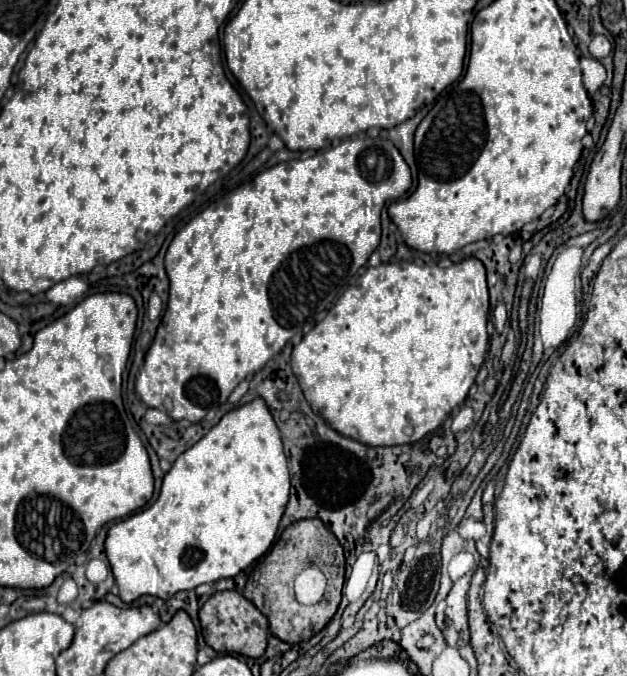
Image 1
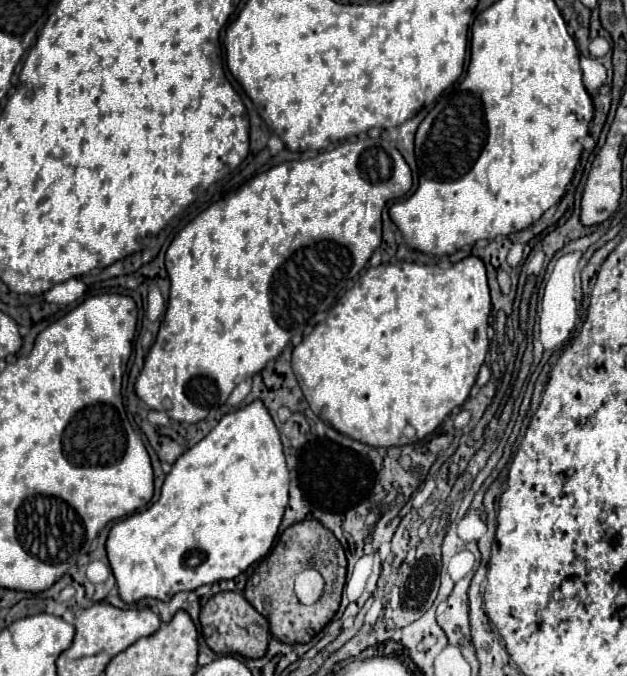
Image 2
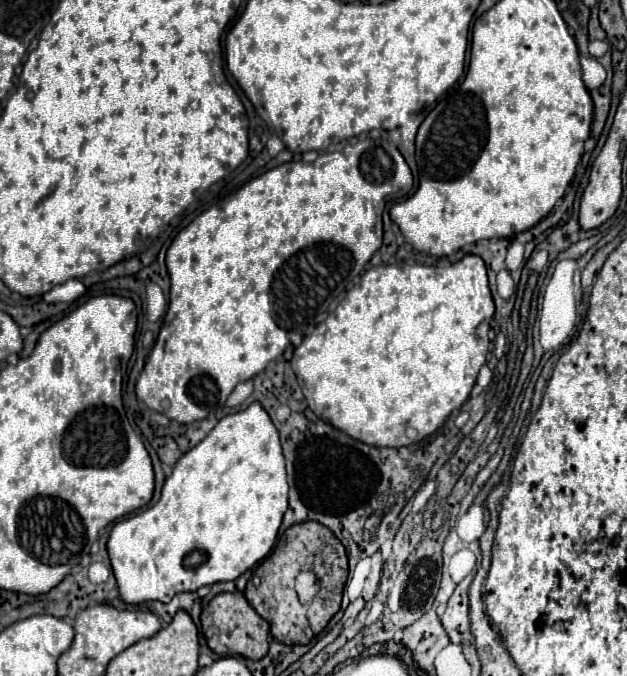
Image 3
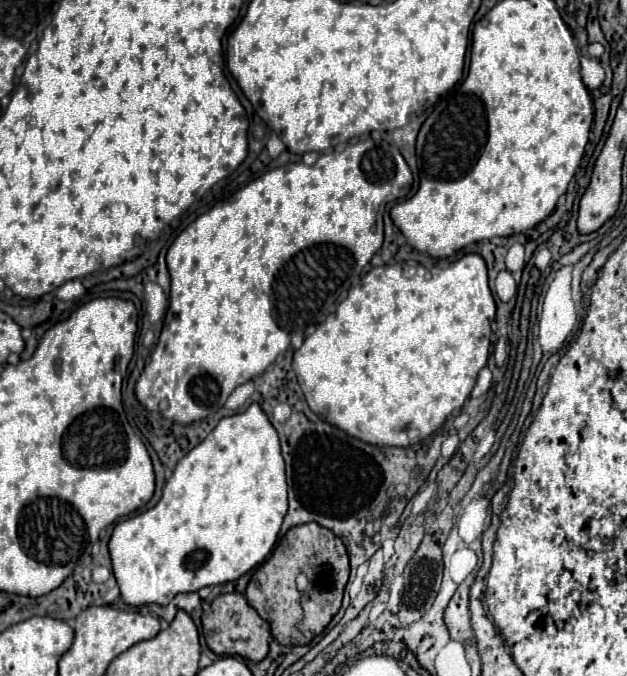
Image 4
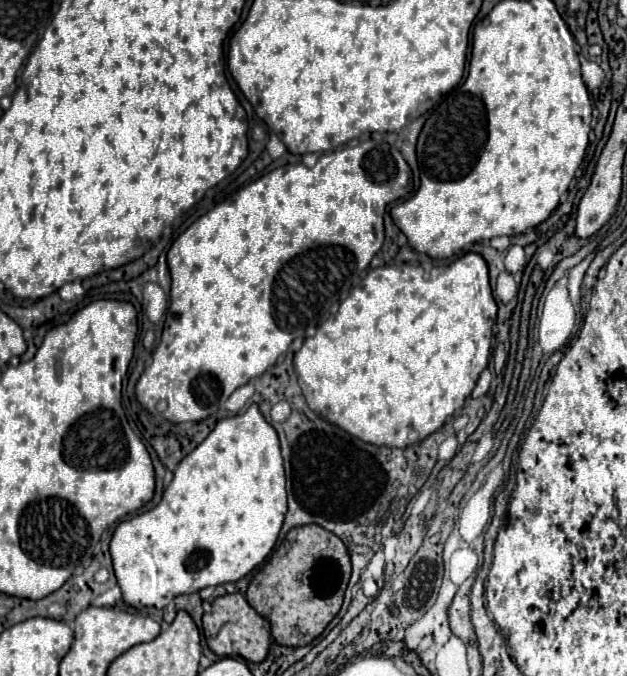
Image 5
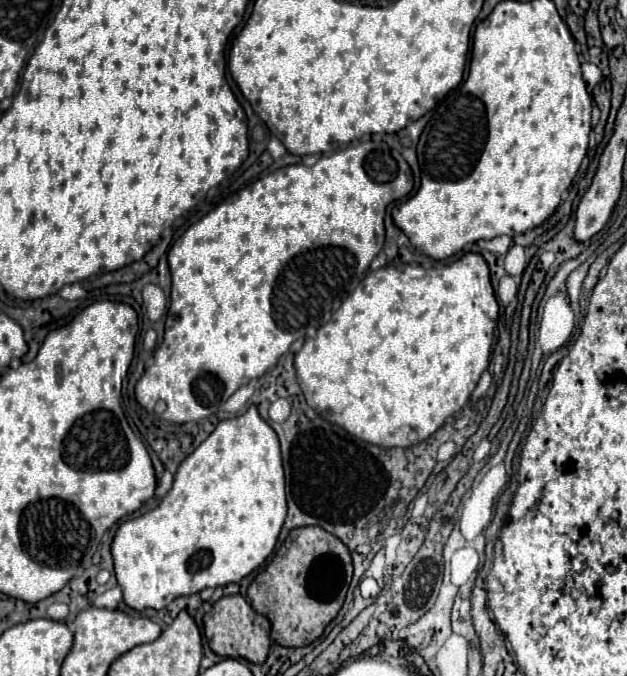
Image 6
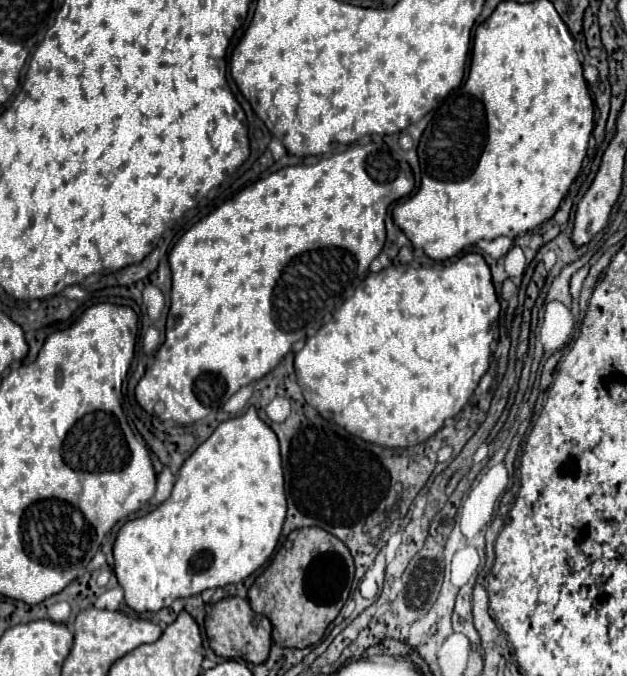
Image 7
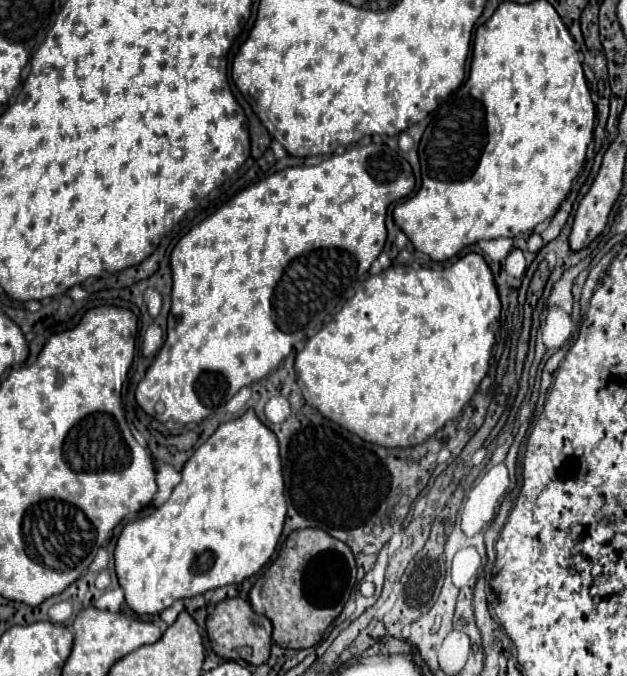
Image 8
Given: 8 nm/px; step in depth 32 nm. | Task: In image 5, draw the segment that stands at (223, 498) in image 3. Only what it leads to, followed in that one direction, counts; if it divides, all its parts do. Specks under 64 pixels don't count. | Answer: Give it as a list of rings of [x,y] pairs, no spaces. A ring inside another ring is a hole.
[[[252,404],[244,414],[232,416],[232,418],[224,418],[216,424],[216,428],[208,434],[208,438],[196,446],[174,470],[174,480],[170,482],[170,486],[166,488],[160,504],[136,518],[124,520],[118,524],[118,528],[114,530],[112,542],[110,542],[110,554],[112,554],[112,562],[114,562],[114,574],[118,580],[118,586],[122,590],[122,600],[132,606],[132,608],[144,608],[144,606],[156,606],[156,608],[166,608],[176,596],[180,594],[194,594],[200,592],[206,586],[220,586],[220,584],[228,584],[228,582],[238,582],[240,578],[244,578],[248,572],[252,572],[256,566],[260,566],[270,552],[274,550],[274,544],[278,540],[284,516],[288,509],[286,477],[284,466],[282,466],[282,456],[280,456],[280,444],[278,444],[278,434],[276,430],[264,420],[264,416],[260,414],[258,406]]]

